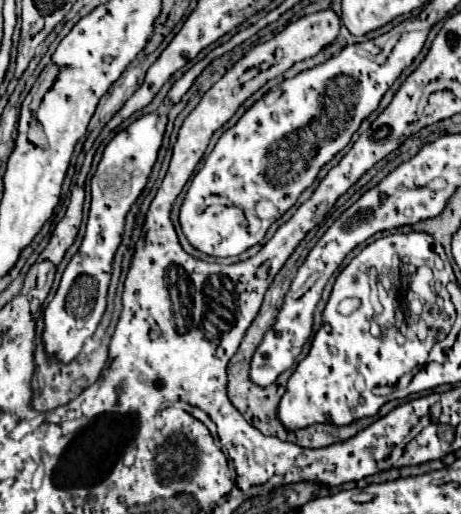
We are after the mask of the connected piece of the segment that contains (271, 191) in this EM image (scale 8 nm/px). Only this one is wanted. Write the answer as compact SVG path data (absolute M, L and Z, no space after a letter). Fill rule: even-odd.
M422 26L418 30L404 32L400 38L396 38L396 42L392 38L388 40L386 34L376 40L346 46L338 56L332 56L330 60L300 72L298 76L284 80L280 84L282 94L274 104L266 104L262 98L248 108L238 124L220 136L202 170L194 176L188 188L180 210L180 224L188 242L200 252L218 258L238 256L250 246L258 244L270 226L294 206L302 192L316 180L318 172L328 164L328 160L332 160L350 142L350 136L378 108L386 90L420 54L426 38L428 28ZM238 207L242 208L245 216ZM250 211L254 217L248 217Z

